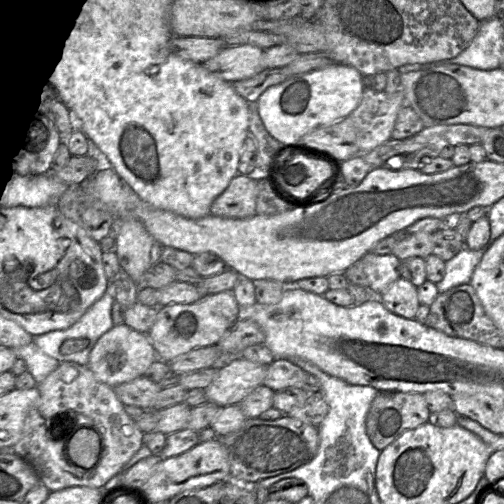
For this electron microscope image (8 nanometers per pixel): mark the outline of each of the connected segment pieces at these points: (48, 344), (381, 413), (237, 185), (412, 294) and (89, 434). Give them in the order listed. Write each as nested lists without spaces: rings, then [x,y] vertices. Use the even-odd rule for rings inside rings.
[[[110,288],[99,298],[84,315],[72,326],[64,330],[54,330],[42,335],[35,336],[33,342],[46,355],[61,362],[74,362],[80,365],[87,366],[89,356],[96,341],[114,324],[111,317],[112,305],[115,299]]]
[[[379,391],[367,413],[367,435],[382,451],[404,432],[427,423],[429,417],[423,394]]]
[[[237,174],[212,203],[210,214],[226,218],[249,218],[256,215],[257,179]]]
[[[400,277],[377,297],[392,313],[406,319],[415,319],[419,309],[418,290],[408,280]]]
[[[82,428],[69,440],[69,458],[79,467],[93,467],[99,460],[100,452],[100,437],[92,429]]]

